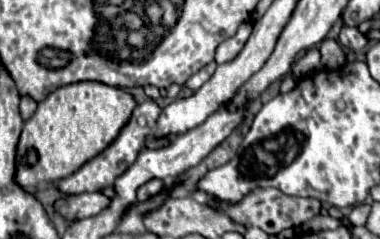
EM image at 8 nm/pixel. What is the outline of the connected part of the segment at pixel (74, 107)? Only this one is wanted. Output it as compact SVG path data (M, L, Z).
M76 82L56 88L38 104L36 114L24 122L16 156L16 182L24 190L34 190L40 182L56 182L70 176L118 138L134 108L132 94L102 82Z

